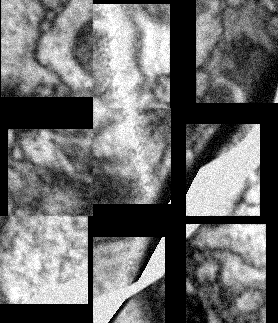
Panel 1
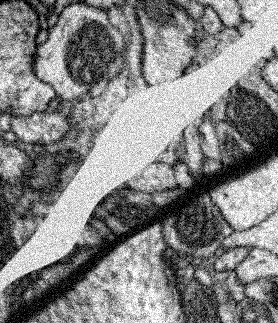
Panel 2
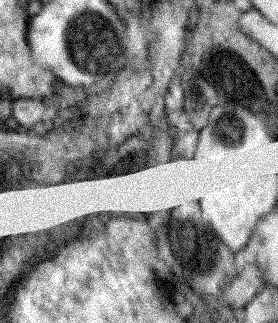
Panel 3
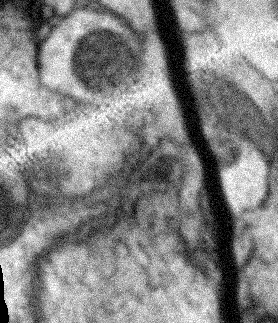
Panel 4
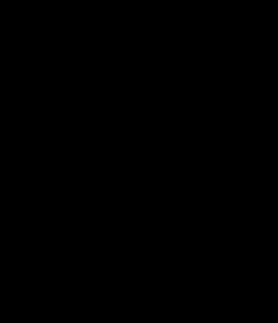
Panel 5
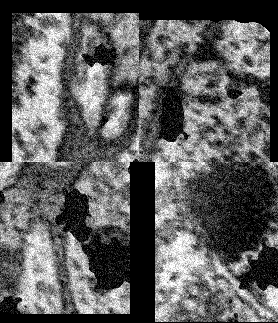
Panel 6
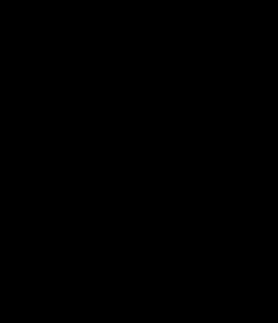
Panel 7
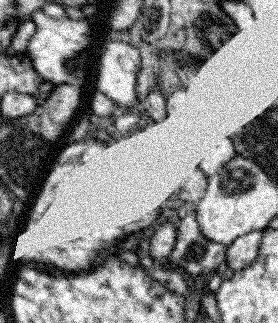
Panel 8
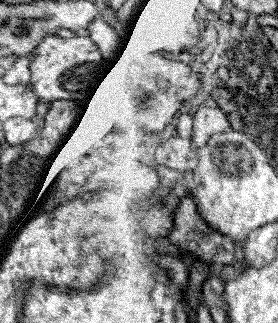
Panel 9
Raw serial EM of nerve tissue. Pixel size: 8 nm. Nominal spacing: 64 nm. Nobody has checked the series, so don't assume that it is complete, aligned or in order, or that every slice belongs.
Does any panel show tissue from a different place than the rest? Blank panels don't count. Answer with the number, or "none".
6

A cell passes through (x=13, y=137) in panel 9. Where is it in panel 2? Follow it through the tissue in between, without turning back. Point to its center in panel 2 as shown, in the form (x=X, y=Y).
(x=45, y=128)

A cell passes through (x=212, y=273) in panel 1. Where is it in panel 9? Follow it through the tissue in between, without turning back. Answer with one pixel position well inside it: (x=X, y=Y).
(x=260, y=252)

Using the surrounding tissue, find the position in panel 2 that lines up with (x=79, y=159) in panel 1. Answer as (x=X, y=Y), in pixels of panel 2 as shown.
(x=56, y=128)

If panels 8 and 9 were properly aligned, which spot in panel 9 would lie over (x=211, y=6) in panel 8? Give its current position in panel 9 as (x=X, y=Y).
(x=249, y=35)

